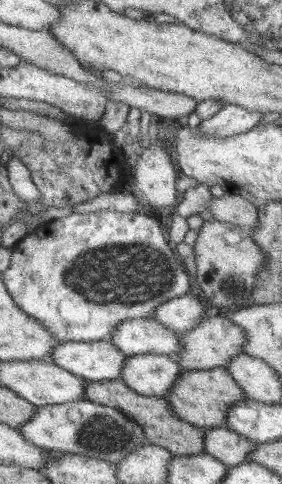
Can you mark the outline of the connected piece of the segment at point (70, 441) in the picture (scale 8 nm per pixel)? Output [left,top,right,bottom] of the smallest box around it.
[19,400,150,462]

